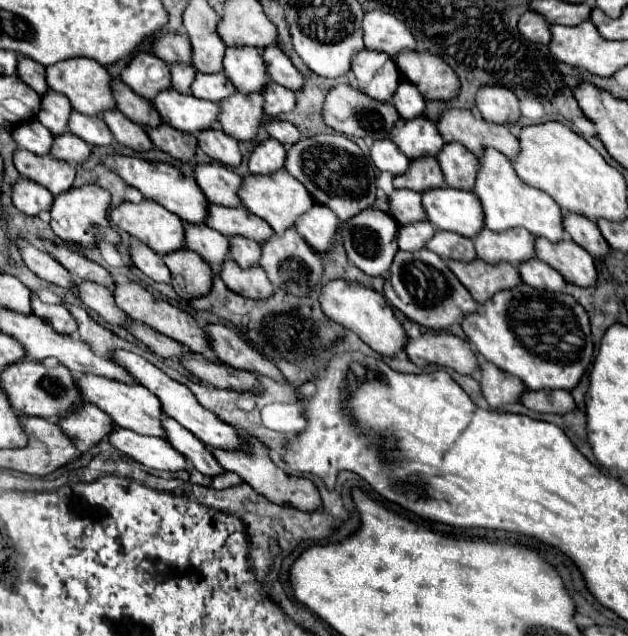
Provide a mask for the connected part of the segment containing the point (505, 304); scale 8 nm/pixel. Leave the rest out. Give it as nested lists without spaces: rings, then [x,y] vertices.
[[[527,284],[499,292],[479,312],[465,316],[461,326],[485,360],[521,378],[529,390],[571,392],[593,356],[589,318],[583,306],[569,294],[533,290]]]

